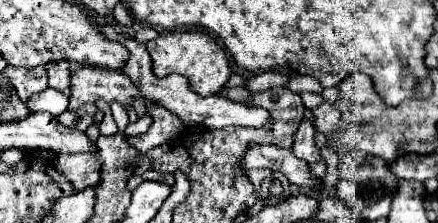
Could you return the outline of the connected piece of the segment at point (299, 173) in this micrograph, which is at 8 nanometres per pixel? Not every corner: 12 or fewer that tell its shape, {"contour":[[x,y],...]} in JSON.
{"contour":[[249,144],[239,166],[269,168],[291,184],[317,188],[291,148]]}

